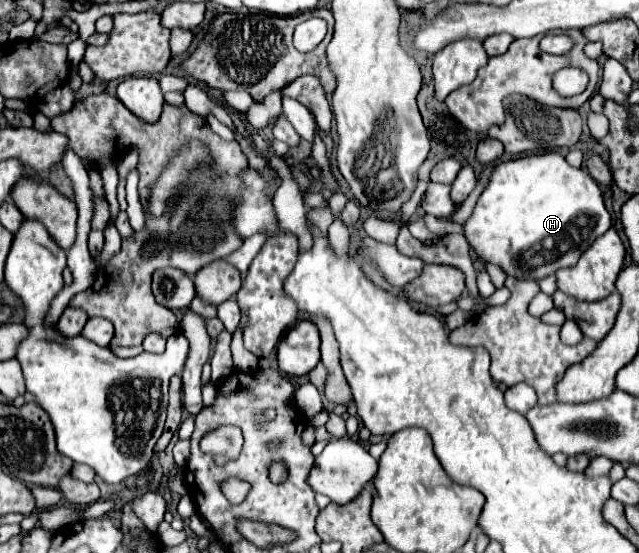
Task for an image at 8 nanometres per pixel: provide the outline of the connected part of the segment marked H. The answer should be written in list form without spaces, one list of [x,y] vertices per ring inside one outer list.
[[[551,151],[525,155],[517,160],[497,164],[489,186],[479,196],[473,214],[465,222],[465,238],[479,258],[501,266],[507,276],[541,280],[561,268],[573,266],[579,256],[611,228],[611,216],[603,202],[603,192],[589,172],[567,164],[565,156]]]

